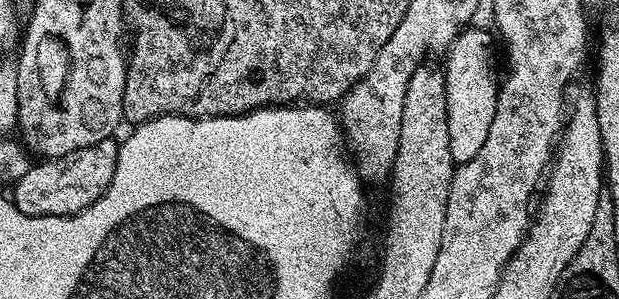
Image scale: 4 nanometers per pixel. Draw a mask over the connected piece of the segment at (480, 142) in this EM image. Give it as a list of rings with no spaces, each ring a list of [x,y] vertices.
[[[468,26],[460,32],[453,45],[455,52],[455,69],[447,76],[447,121],[449,122],[449,138],[451,139],[451,156],[456,165],[469,162],[481,146],[485,146],[485,138],[489,138],[489,126],[493,126],[493,114],[497,110],[500,81],[495,80],[495,72],[491,69],[491,48],[487,43],[491,36],[483,28]]]

